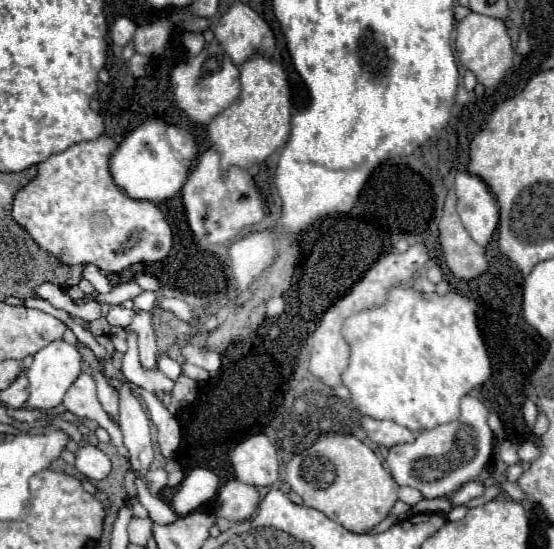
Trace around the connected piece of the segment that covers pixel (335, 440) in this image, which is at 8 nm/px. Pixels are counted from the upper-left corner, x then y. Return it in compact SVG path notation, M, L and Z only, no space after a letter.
M344 433L320 435L310 449L294 455L286 463L284 481L304 499L304 505L326 513L354 533L376 527L398 501L398 485L382 459L366 443Z

